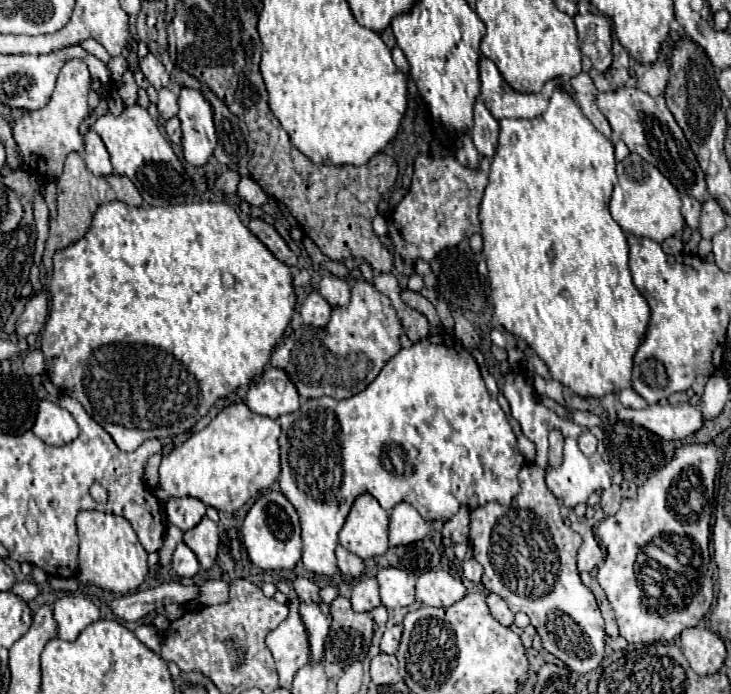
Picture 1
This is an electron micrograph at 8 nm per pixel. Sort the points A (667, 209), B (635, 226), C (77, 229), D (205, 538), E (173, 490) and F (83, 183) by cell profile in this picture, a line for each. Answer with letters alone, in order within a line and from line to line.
A B
C F
D
E

